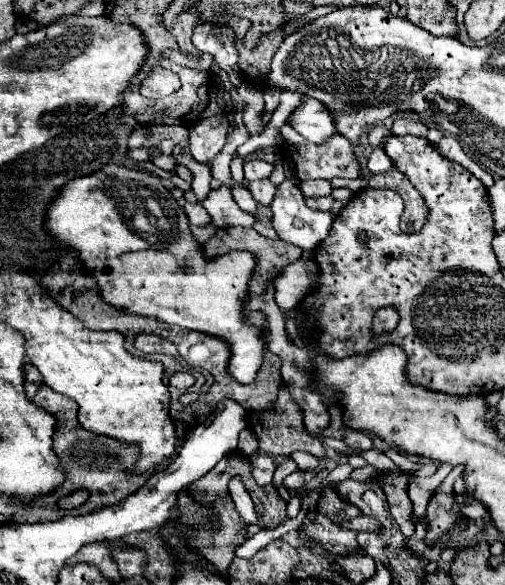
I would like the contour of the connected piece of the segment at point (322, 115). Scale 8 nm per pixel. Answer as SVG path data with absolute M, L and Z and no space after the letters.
M302 97L300 107L294 109L292 115L294 115L294 129L306 141L322 145L336 133L336 123L330 111L318 99Z

